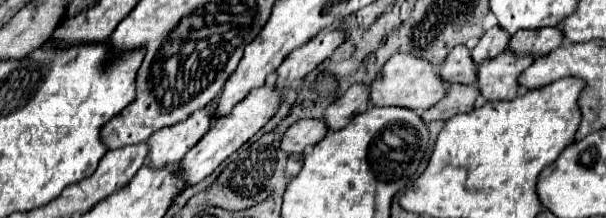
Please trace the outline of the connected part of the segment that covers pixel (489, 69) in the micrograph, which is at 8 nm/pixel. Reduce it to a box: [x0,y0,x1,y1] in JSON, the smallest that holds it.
[477,51,535,101]

